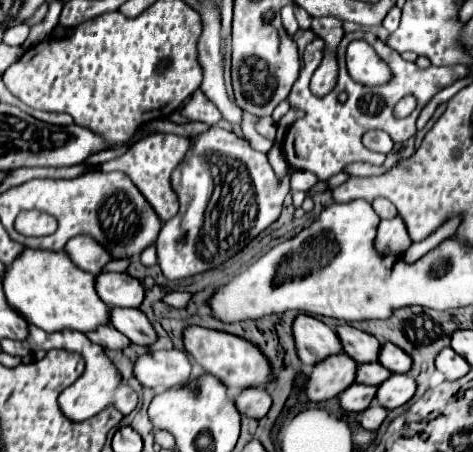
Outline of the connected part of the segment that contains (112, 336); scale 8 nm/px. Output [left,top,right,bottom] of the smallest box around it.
[87,324,129,350]

